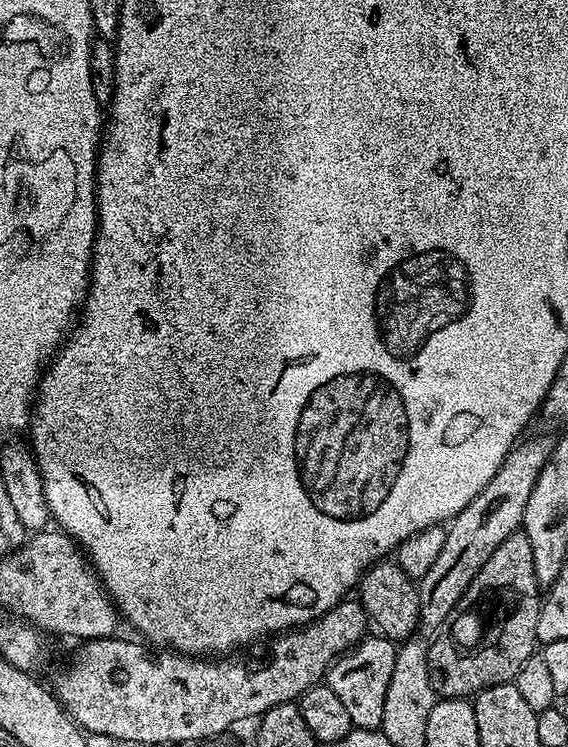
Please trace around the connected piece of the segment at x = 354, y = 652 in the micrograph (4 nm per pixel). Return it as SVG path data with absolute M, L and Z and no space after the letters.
M380 634L365 635L359 644L350 651L338 657L328 667L326 687L338 694L342 707L350 714L353 728L379 729L382 722L383 707L386 700L386 689L389 686L390 675L394 670L397 645Z

